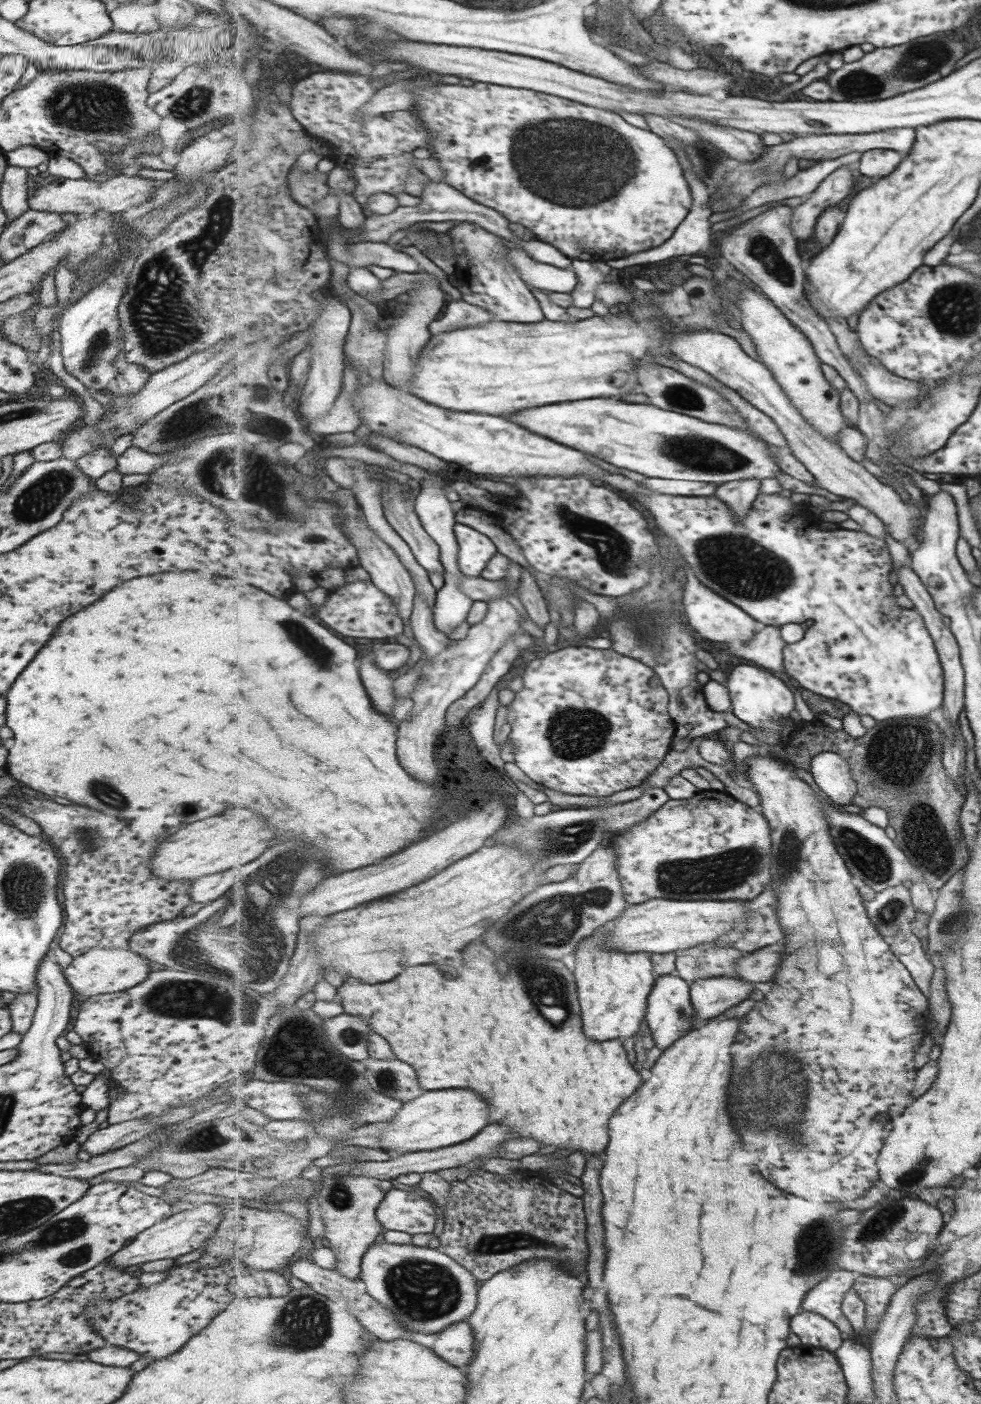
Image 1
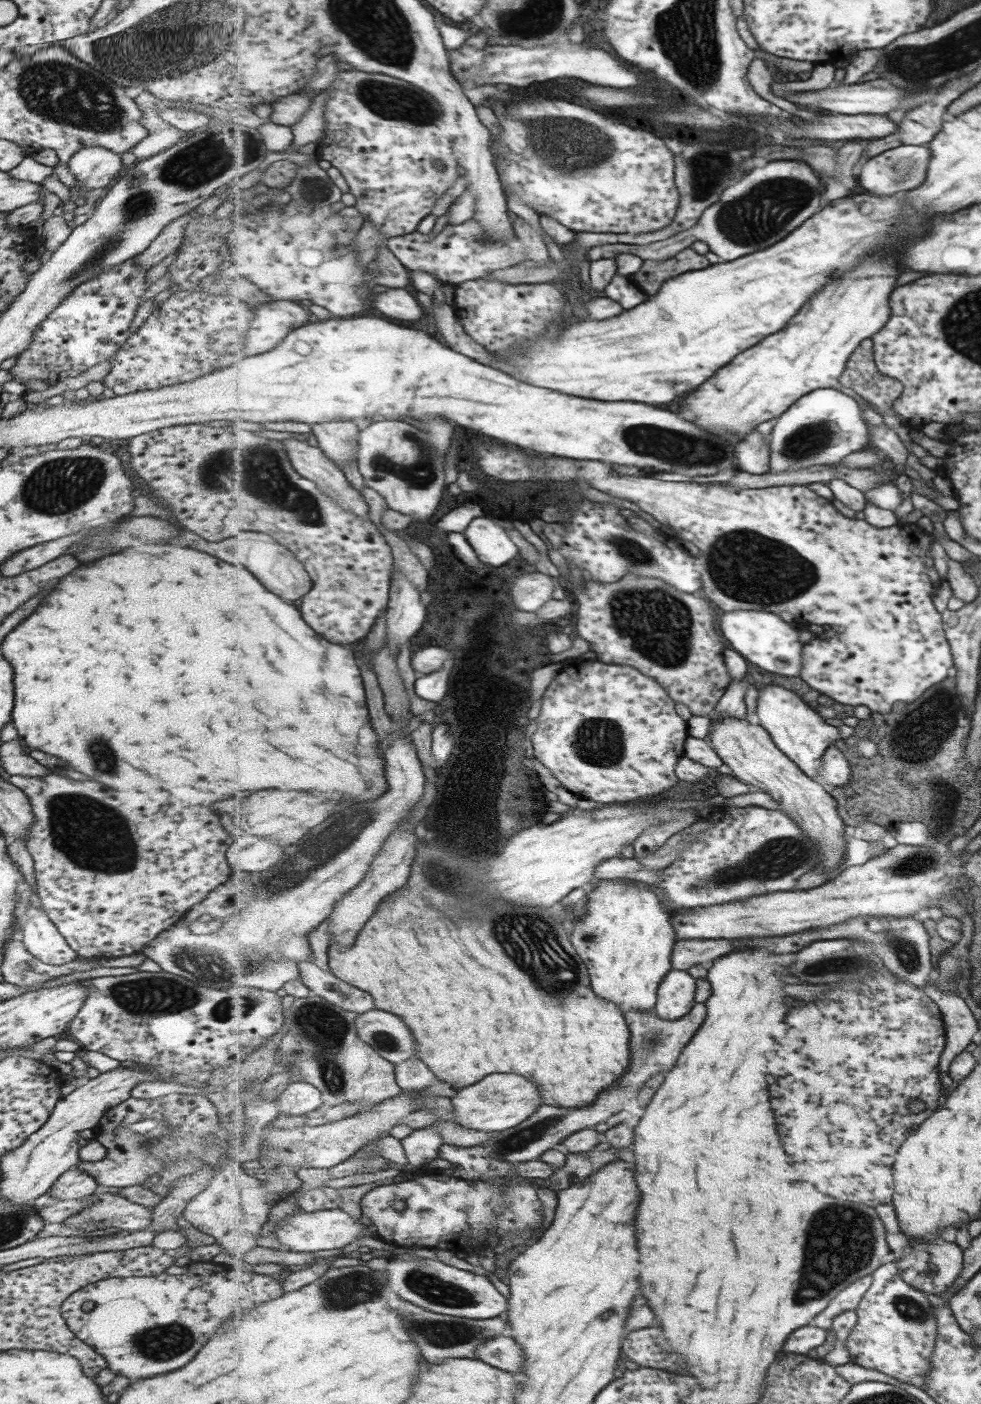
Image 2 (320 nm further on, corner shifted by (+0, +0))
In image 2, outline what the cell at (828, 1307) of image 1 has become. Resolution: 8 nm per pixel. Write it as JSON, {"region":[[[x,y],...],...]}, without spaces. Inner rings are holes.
{"region":[[[869,1275],[857,1280],[851,1286],[840,1292],[836,1298],[829,1303],[829,1306],[815,1316],[810,1326],[823,1328],[823,1330],[831,1330],[832,1322],[836,1316],[843,1314],[849,1310],[856,1310],[860,1307],[861,1301],[868,1290],[872,1287],[874,1276]]]}

